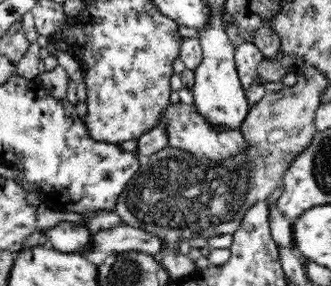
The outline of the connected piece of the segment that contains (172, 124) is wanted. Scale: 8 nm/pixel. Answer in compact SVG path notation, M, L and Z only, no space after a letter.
M181 101L171 103L164 111L164 119L159 125L167 130L169 146L188 151L196 157L209 159L211 162L225 162L235 158L236 155L248 153L248 140L240 130L224 130L223 133L218 133L218 130L206 122L194 105L187 105Z

